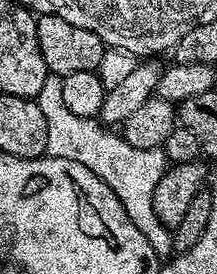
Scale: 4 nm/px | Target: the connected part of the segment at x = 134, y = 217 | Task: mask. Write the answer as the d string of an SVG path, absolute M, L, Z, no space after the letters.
M48 74L45 85L41 85L41 93L37 96L41 113L45 113L45 125L49 129L47 155L52 159L68 159L69 161L83 159L81 165L91 163L91 167L103 167L103 175L111 175L111 171L115 171L115 175L123 171L123 179L131 175L131 191L119 191L117 197L129 221L133 221L133 225L137 225L137 229L145 233L145 241L153 245L155 254L160 257L170 256L173 251L171 231L166 225L160 223L159 218L153 213L153 191L157 189L157 181L161 181L163 172L169 166L166 155L157 147L133 149L133 145L129 145L122 134L106 135L107 131L95 119L77 117L77 113L73 113L65 106L65 100L61 94L62 84L63 76Z

